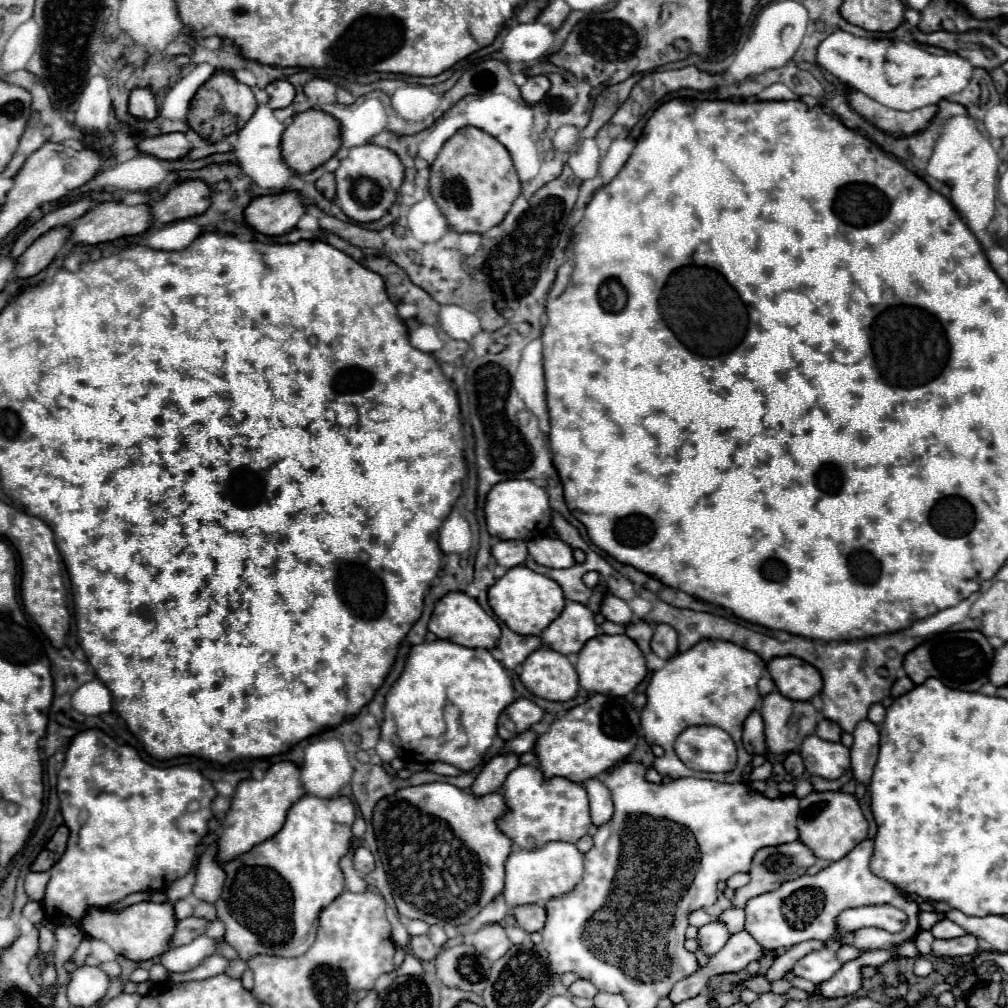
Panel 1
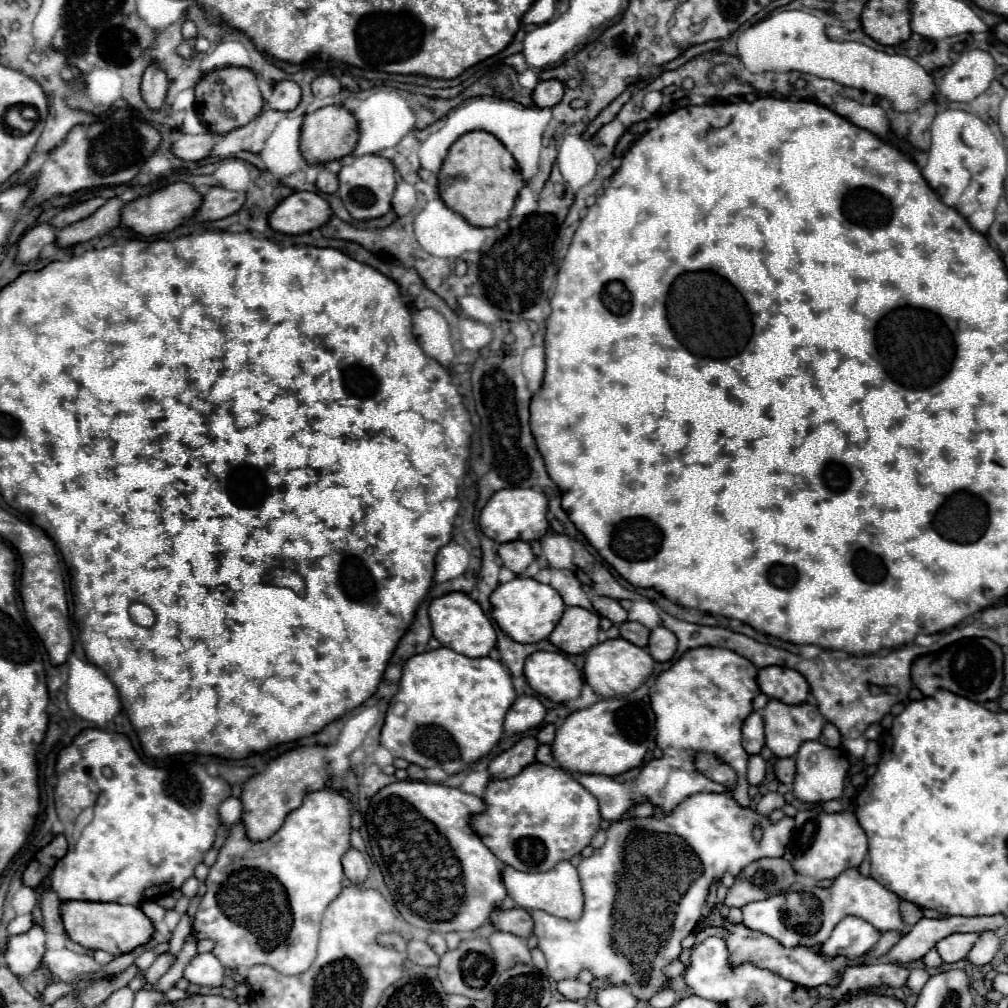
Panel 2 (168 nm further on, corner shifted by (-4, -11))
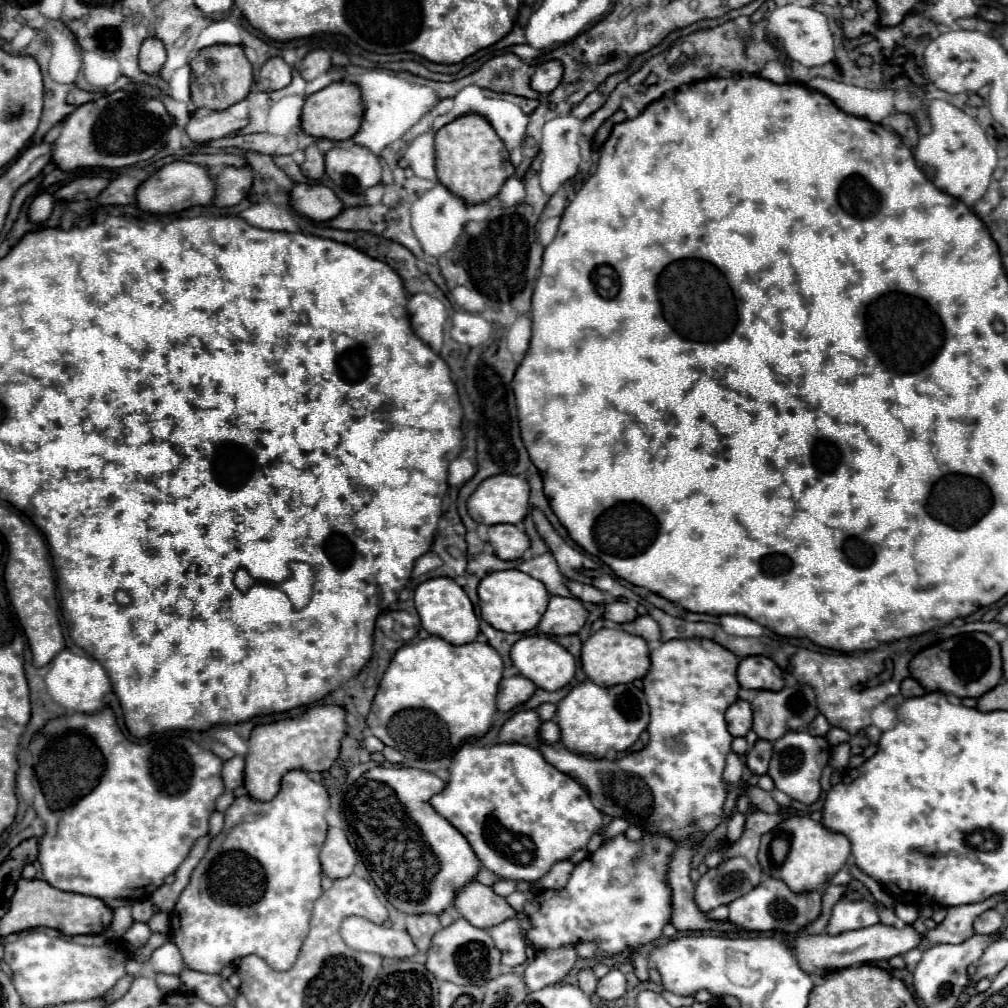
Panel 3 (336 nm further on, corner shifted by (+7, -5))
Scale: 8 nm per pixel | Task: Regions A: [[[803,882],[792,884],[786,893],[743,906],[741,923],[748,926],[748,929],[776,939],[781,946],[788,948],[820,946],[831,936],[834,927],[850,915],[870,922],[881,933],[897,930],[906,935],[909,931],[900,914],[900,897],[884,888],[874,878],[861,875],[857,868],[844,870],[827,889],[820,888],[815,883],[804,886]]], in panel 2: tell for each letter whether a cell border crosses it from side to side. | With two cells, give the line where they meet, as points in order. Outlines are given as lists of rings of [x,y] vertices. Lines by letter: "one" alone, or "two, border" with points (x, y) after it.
A: one

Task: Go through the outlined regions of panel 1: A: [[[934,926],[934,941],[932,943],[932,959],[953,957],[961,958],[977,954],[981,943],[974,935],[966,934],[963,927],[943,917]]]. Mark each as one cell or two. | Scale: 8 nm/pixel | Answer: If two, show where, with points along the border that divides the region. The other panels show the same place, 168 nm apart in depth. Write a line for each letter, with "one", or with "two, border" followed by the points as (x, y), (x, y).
A: two, border (967, 934), (953, 938), (935, 939)

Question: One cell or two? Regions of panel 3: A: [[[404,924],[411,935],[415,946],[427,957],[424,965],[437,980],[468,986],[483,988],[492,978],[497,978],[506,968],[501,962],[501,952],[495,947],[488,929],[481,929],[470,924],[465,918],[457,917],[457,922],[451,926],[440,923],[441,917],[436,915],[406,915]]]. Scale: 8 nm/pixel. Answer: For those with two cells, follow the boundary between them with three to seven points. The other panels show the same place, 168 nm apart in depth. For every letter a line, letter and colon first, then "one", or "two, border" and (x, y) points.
A: two, border (444, 925), (431, 938), (424, 954)

